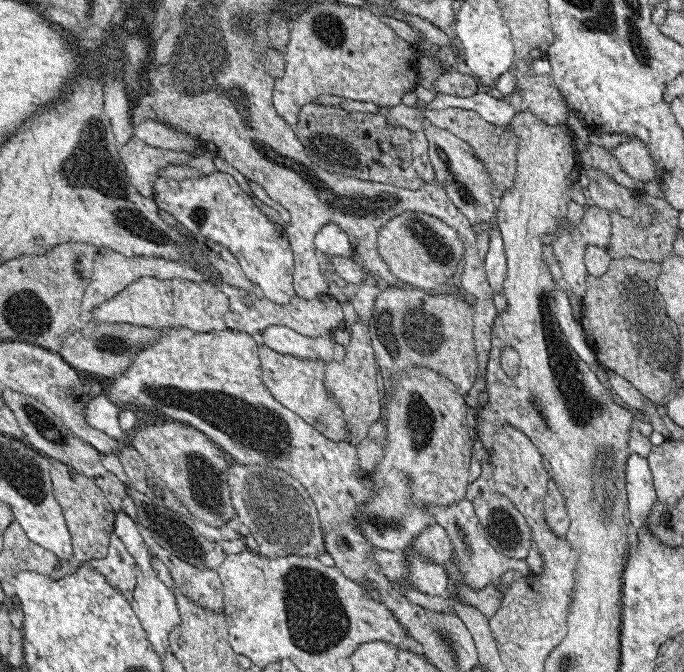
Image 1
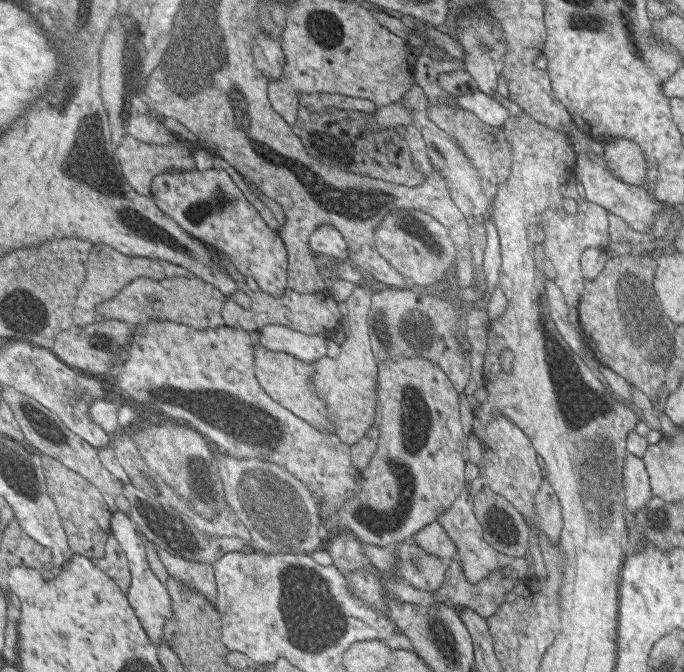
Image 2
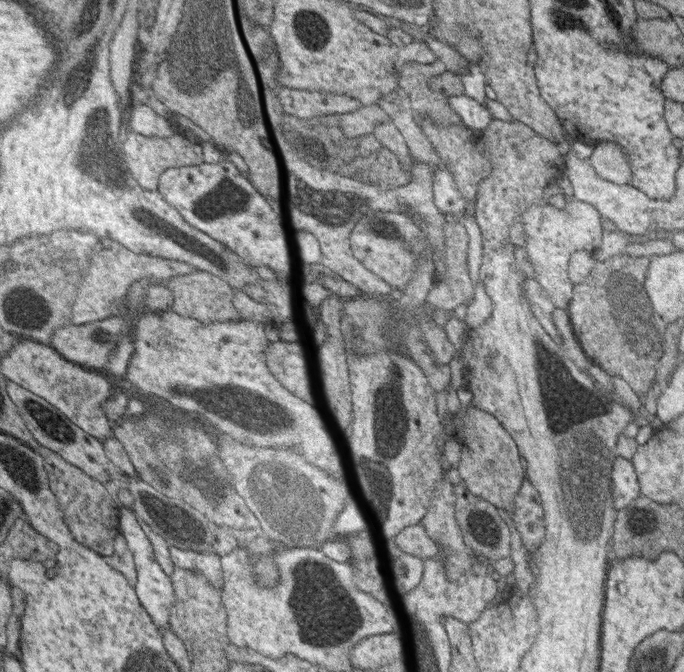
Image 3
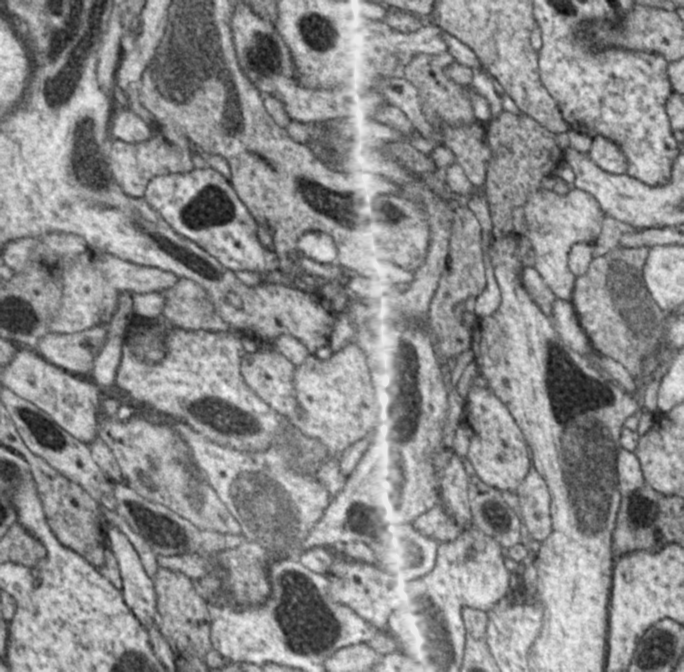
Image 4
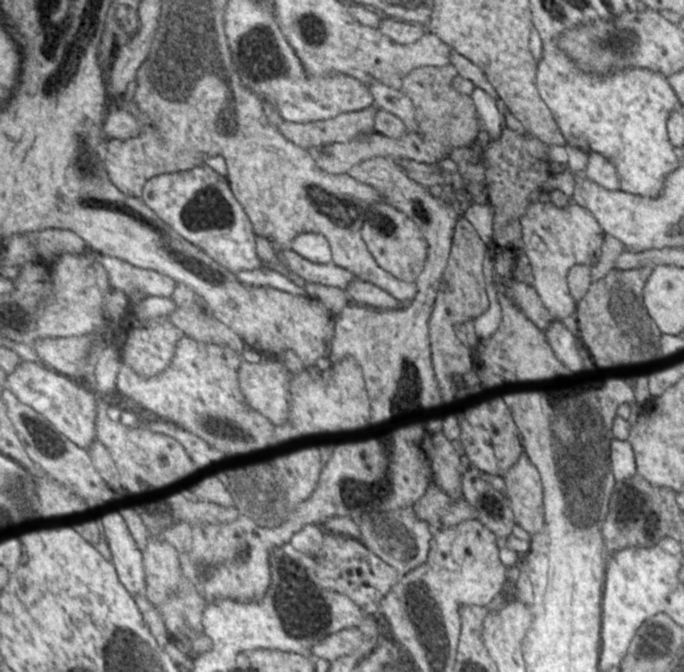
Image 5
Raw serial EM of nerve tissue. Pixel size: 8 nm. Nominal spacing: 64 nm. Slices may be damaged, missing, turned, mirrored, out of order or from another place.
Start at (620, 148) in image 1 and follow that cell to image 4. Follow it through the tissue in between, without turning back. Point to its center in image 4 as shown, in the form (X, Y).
(604, 152)

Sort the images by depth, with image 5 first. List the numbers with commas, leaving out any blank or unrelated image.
5, 4, 3, 2, 1

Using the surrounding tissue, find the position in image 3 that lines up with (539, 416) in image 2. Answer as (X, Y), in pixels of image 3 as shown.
(528, 419)

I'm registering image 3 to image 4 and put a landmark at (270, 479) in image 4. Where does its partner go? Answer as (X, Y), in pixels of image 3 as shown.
(288, 468)

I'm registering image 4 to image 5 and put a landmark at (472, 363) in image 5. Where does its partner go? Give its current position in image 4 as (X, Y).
(466, 340)

